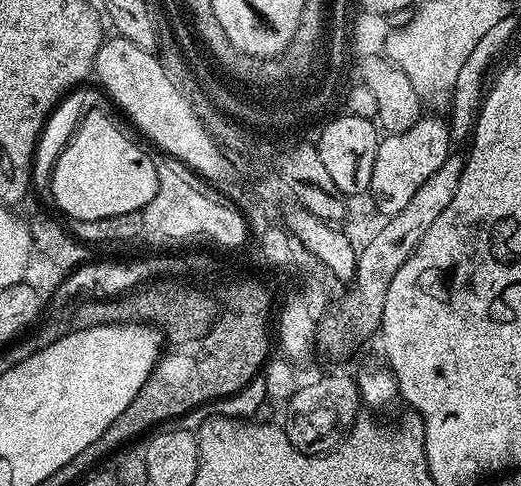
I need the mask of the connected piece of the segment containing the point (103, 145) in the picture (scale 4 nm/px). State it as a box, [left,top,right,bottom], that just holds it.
[51,110,157,221]

